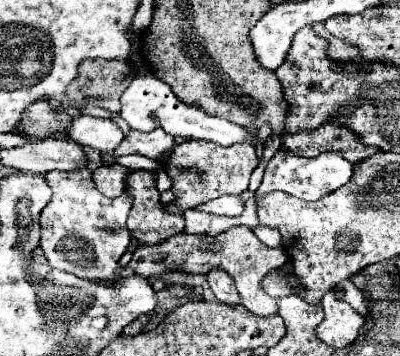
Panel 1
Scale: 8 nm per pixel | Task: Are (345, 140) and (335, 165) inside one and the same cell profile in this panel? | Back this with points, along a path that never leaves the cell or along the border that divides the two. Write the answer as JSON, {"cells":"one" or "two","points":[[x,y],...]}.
{"cells":"two","points":[[284,150],[289,150],[291,153],[301,157],[310,158],[317,157],[317,155],[322,155],[326,152],[335,152],[353,164]]}

